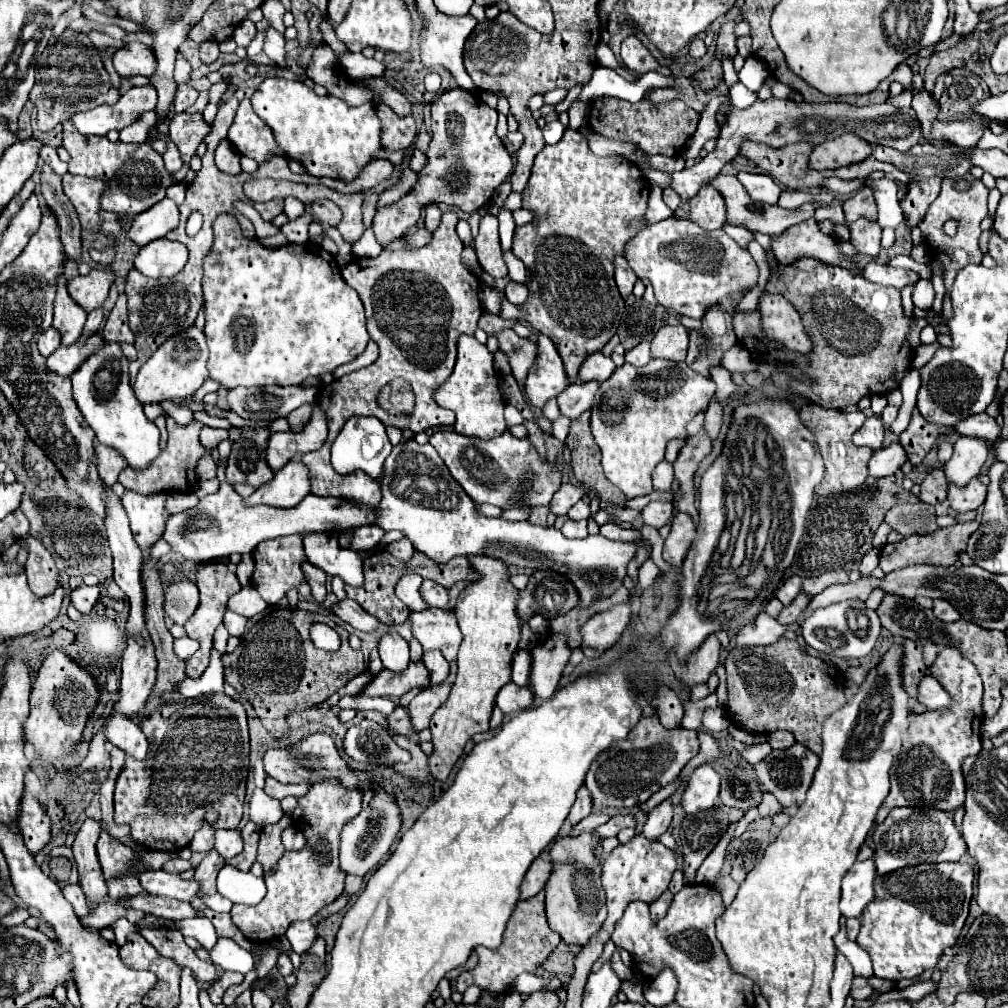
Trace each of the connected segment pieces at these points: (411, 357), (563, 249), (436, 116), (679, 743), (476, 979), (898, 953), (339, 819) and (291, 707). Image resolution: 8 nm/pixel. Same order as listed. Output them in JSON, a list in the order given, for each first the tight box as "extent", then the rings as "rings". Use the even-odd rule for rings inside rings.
[{"extent":[302,211,482,507],"rings":[[[444,211],[442,221],[432,233],[432,241],[428,245],[400,253],[382,251],[374,259],[354,259],[344,267],[342,277],[352,289],[356,289],[364,303],[368,335],[380,347],[380,355],[372,365],[344,375],[320,389],[318,405],[328,417],[328,439],[318,451],[302,457],[312,475],[314,495],[344,497],[373,507],[380,502],[380,485],[377,480],[361,470],[340,475],[330,463],[332,441],[348,417],[374,415],[384,425],[394,425],[398,429],[410,427],[414,433],[430,427],[454,425],[454,413],[434,405],[432,391],[438,389],[438,385],[442,385],[442,381],[446,381],[454,369],[458,335],[474,335],[474,329],[478,327],[478,319],[482,315],[482,305],[478,299],[480,279],[462,261],[464,245],[454,231],[456,223],[458,215],[454,211]],[[398,377],[406,379],[414,389],[416,403],[412,415],[390,415],[378,405],[382,387]]]},{"extent":[482,131,650,383],"rings":[[[566,131],[564,137],[556,145],[546,145],[534,159],[532,175],[522,191],[522,207],[528,209],[534,219],[522,227],[516,227],[512,253],[526,265],[528,281],[526,287],[530,291],[526,305],[518,307],[509,303],[504,290],[497,288],[495,279],[486,272],[482,272],[482,280],[488,287],[498,290],[502,296],[502,319],[526,319],[538,333],[548,335],[568,373],[570,383],[578,381],[578,369],[582,361],[602,347],[616,335],[620,315],[624,311],[624,299],[618,293],[614,283],[614,257],[624,255],[626,241],[644,229],[648,223],[644,221],[644,213],[648,207],[650,183],[644,173],[626,157],[596,157],[586,139],[578,131]]]},{"extent":[372,87,512,247],"rings":[[[460,87],[442,93],[432,103],[432,143],[428,149],[428,163],[410,193],[376,213],[372,221],[376,241],[386,247],[394,239],[402,237],[418,223],[420,209],[430,203],[448,203],[464,213],[478,211],[494,197],[496,187],[508,179],[510,171],[512,157],[496,137],[496,109]]]},{"extent":[586,717,698,811],"rings":[[[642,717],[640,723],[630,731],[626,741],[614,743],[608,751],[600,753],[586,773],[586,787],[592,795],[592,805],[596,811],[618,809],[632,811],[646,803],[658,789],[672,783],[686,763],[698,753],[696,731],[688,729],[664,729],[658,717]]]},{"extent":[456,891,560,993],"rings":[[[540,891],[536,897],[526,899],[526,901],[518,901],[512,917],[508,919],[506,931],[504,931],[504,939],[502,945],[498,949],[486,949],[486,947],[476,947],[478,953],[478,965],[472,971],[464,971],[457,978],[456,989],[460,993],[464,993],[470,985],[476,985],[482,990],[492,993],[506,993],[510,981],[528,971],[532,973],[534,967],[548,957],[548,953],[560,943],[560,935],[554,933],[548,927],[548,919],[546,919],[546,911],[544,911],[544,891]]]},{"extent":[858,863,974,981],"rings":[[[922,863],[916,867],[896,869],[894,873],[886,873],[876,877],[874,901],[862,913],[862,929],[858,933],[858,945],[862,945],[874,963],[874,975],[900,981],[912,979],[924,973],[926,969],[934,969],[940,953],[946,947],[952,947],[964,927],[968,917],[968,905],[972,899],[972,879],[974,871],[968,863]]]},{"extent":[230,781,362,943],"rings":[[[318,781],[310,787],[310,791],[298,799],[298,807],[294,811],[294,825],[304,831],[308,843],[302,851],[286,851],[276,867],[266,875],[268,893],[266,897],[254,905],[234,905],[230,915],[234,925],[244,933],[252,943],[272,941],[274,937],[282,937],[288,925],[296,919],[312,919],[320,909],[330,905],[344,891],[344,873],[338,863],[338,847],[342,827],[360,813],[362,793],[346,791],[338,785],[338,781]]]},{"extent":[222,609,364,741],"rings":[[[274,609],[252,625],[232,655],[222,657],[222,665],[226,681],[230,681],[242,697],[246,695],[264,727],[276,737],[276,741],[282,741],[288,731],[286,715],[290,711],[304,711],[306,707],[318,705],[336,693],[346,681],[360,675],[364,671],[364,655],[360,649],[348,645],[348,631],[336,625],[330,617],[300,609]],[[318,621],[330,625],[340,635],[342,645],[338,651],[330,653],[314,647],[310,627]]]}]

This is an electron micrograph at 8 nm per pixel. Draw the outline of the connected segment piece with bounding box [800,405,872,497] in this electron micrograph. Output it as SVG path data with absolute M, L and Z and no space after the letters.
M804 405L800 409L802 421L816 433L824 463L826 463L826 475L822 483L816 487L816 493L826 495L838 495L848 493L852 489L858 489L866 481L866 463L872 457L872 451L866 447L856 447L852 443L852 435L856 429L860 429L866 421L866 415L862 411L836 411L836 409L824 409L820 405Z

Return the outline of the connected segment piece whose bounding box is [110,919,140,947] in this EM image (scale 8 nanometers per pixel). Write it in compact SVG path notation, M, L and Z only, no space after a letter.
M118 919L118 921L112 923L110 927L112 927L112 931L116 933L116 943L118 943L120 947L126 943L126 937L128 937L130 933L140 933L140 929L138 929L136 925L132 925L130 921L126 921L126 919Z

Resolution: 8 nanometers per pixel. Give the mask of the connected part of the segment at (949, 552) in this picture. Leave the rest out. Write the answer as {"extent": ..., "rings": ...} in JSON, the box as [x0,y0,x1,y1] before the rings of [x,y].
{"extent":[880,521,978,573],"rings":[[[968,521],[968,523],[958,523],[954,527],[946,527],[946,529],[938,529],[932,535],[912,535],[912,537],[904,537],[900,543],[896,545],[884,545],[880,549],[880,569],[884,573],[896,571],[896,569],[904,569],[910,565],[942,565],[942,567],[950,567],[956,561],[956,553],[966,549],[968,537],[978,529],[978,521]]]}

